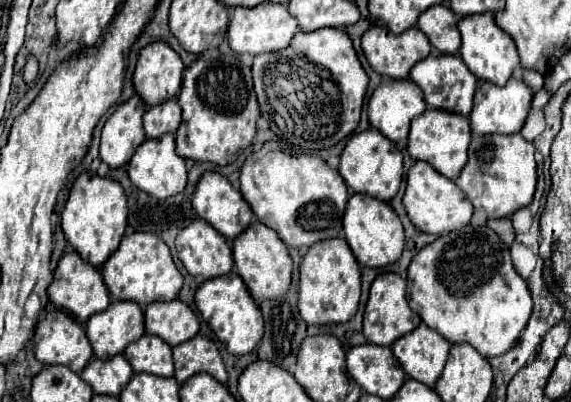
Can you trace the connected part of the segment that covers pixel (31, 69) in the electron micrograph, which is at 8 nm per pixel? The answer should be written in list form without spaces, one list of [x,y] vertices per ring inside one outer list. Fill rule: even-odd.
[[[29,55],[23,68],[23,80],[25,80],[27,84],[33,82],[38,74],[38,69],[38,60],[33,55]]]

